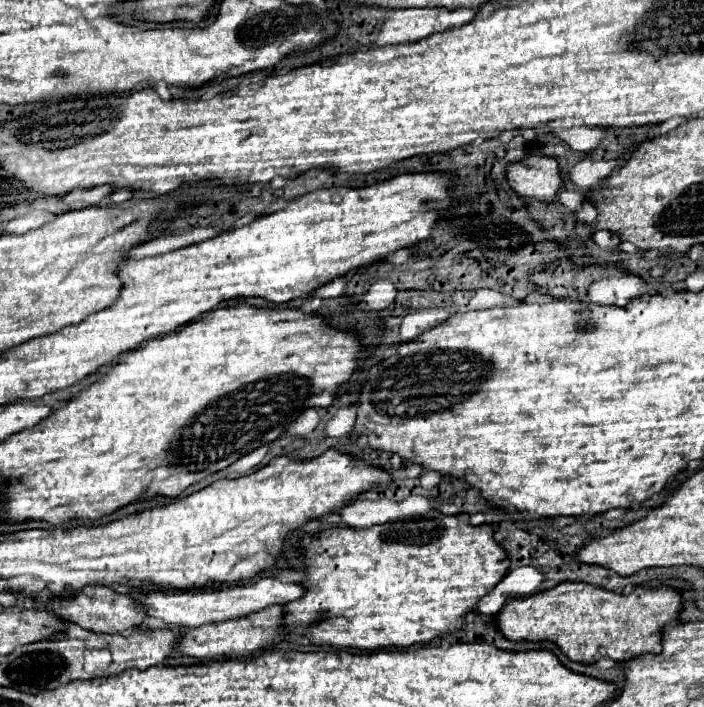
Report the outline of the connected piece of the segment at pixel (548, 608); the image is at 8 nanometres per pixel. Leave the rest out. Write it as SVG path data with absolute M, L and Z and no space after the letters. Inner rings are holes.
M562 582L550 590L542 590L542 592L536 592L532 596L526 596L526 598L506 600L502 610L496 614L494 624L502 632L504 638L514 640L514 642L522 642L522 640L554 642L562 650L562 654L566 654L572 662L594 664L602 656L608 656L616 662L624 662L624 660L630 660L638 654L660 652L662 650L660 630L664 624L678 620L680 610L682 610L682 596L680 596L680 592L670 590L670 588L650 590L650 588L636 586L632 590L632 594L626 596L626 594L608 592L600 586L592 586L586 582Z

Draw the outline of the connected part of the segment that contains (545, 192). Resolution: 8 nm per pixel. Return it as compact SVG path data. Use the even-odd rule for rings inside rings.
M530 152L520 162L510 164L506 168L506 180L516 194L544 202L550 202L562 190L558 162L538 152Z

